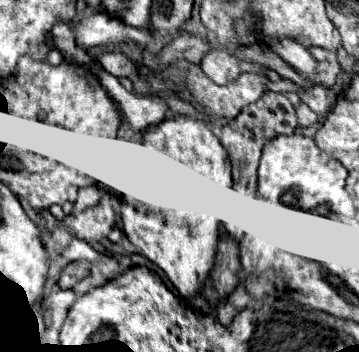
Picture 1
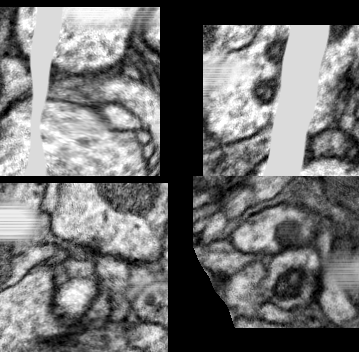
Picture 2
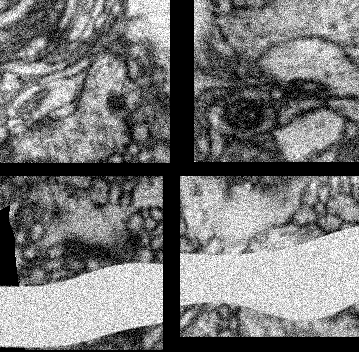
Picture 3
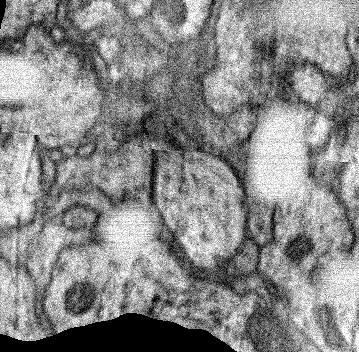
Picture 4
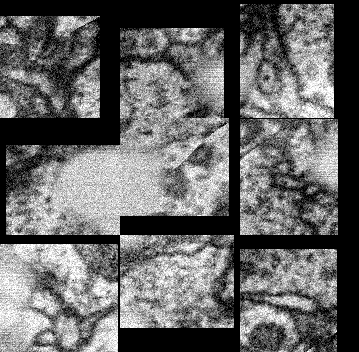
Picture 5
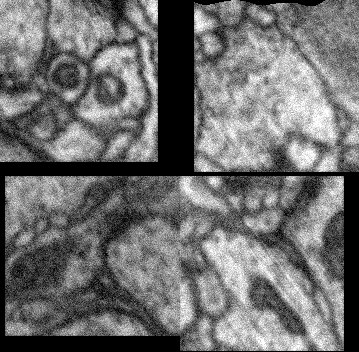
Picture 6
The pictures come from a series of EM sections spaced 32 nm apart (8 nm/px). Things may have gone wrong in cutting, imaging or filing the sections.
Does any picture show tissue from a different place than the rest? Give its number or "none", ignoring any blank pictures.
3

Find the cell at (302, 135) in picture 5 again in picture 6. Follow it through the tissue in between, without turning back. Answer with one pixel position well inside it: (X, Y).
(5, 106)

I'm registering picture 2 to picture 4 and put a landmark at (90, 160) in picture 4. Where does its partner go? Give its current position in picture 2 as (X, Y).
(149, 126)

